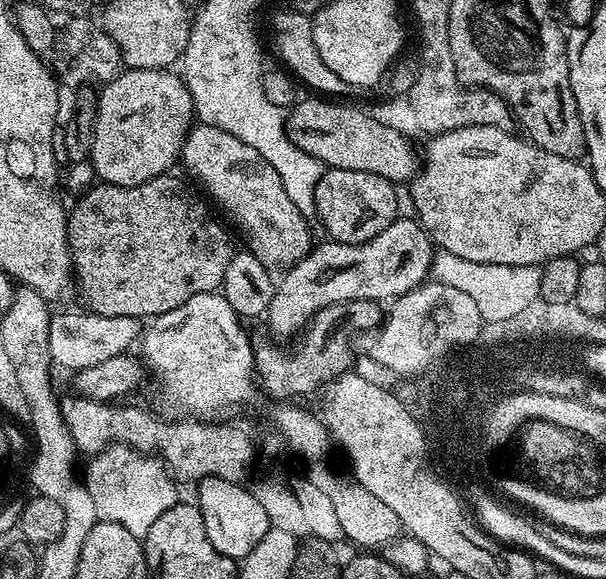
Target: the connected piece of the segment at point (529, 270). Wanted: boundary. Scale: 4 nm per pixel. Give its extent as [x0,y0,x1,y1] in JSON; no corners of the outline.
[431,250,542,323]

